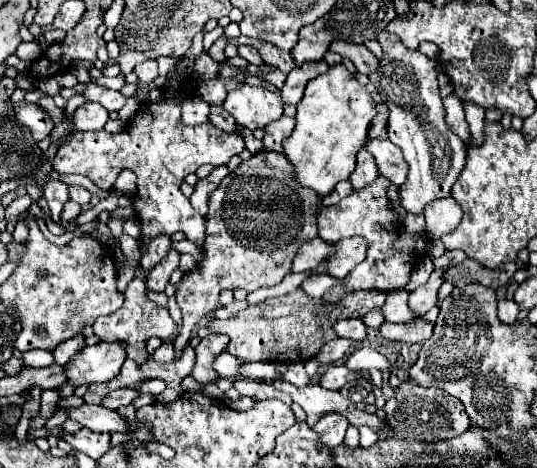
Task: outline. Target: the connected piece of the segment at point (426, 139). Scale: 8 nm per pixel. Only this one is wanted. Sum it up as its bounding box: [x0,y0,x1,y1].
[369,32,467,214]

